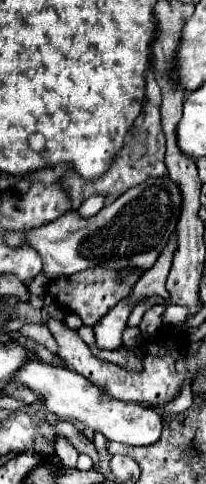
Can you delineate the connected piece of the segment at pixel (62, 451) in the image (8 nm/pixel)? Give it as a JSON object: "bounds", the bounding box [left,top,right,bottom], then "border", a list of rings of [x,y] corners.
{"bounds":[55,437,79,468],"border":[[[57,437],[55,452],[66,468],[75,468],[79,453],[65,437]]]}

